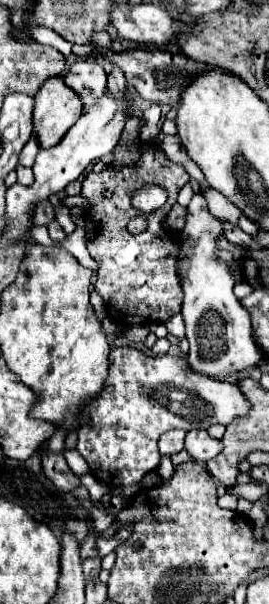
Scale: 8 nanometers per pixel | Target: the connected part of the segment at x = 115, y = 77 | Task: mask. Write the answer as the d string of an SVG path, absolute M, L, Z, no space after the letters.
M115 66L109 74L107 74L107 78L109 78L109 82L107 82L107 86L109 86L109 90L113 92L113 94L119 94L119 98L123 96L123 90L125 90L125 76L123 76L123 72Z

